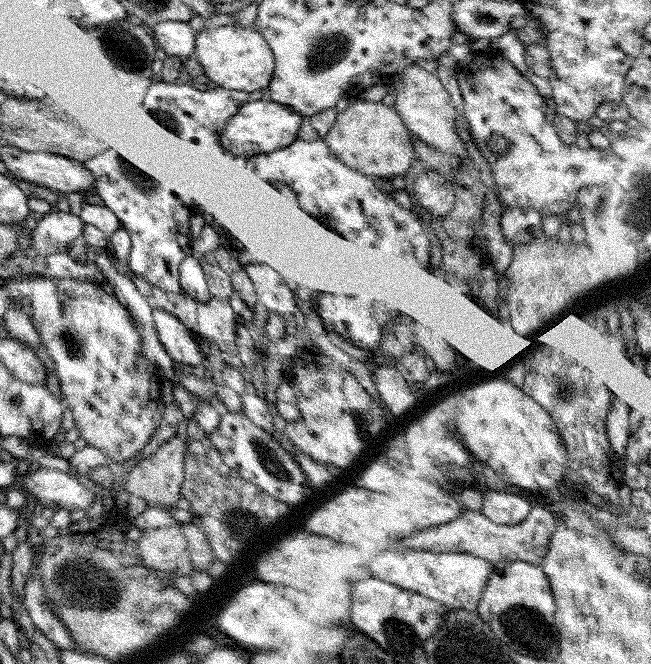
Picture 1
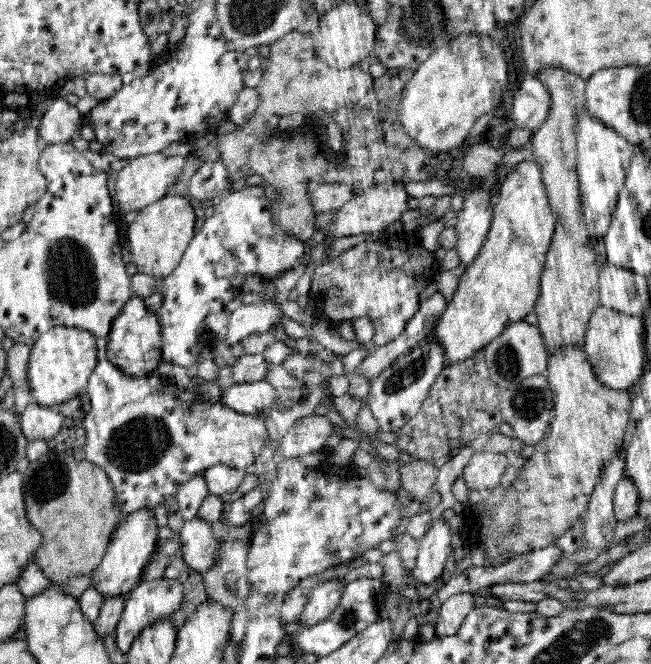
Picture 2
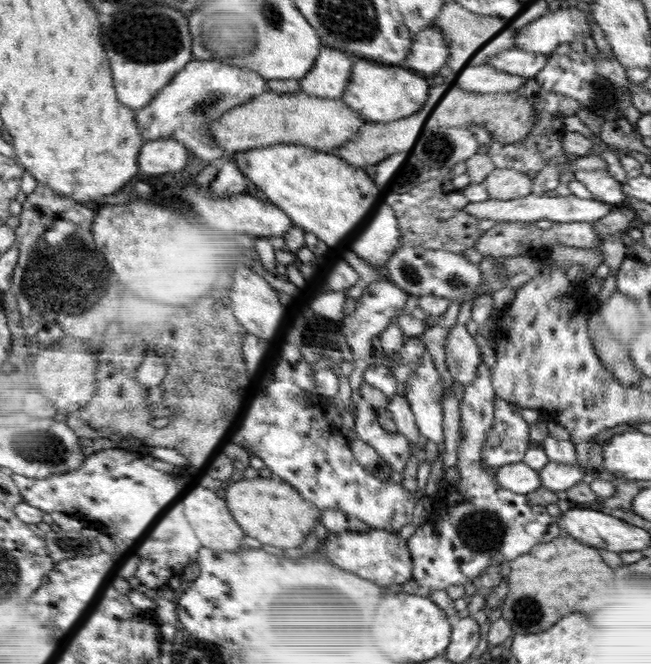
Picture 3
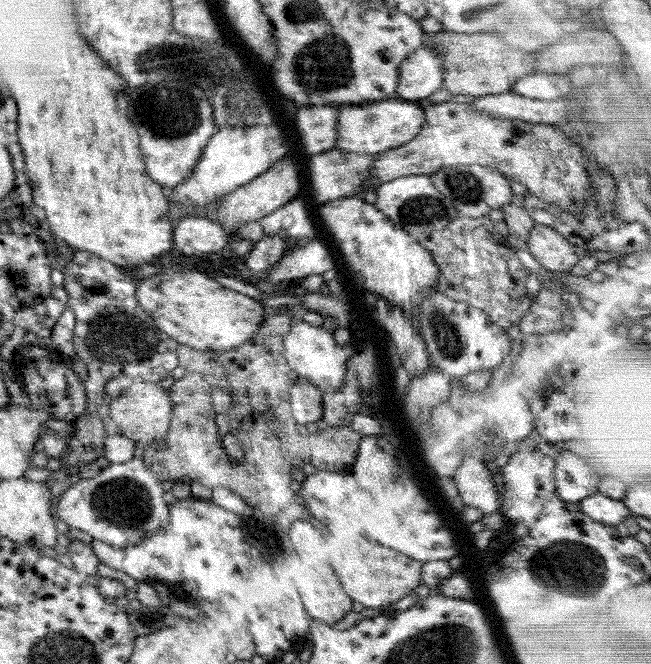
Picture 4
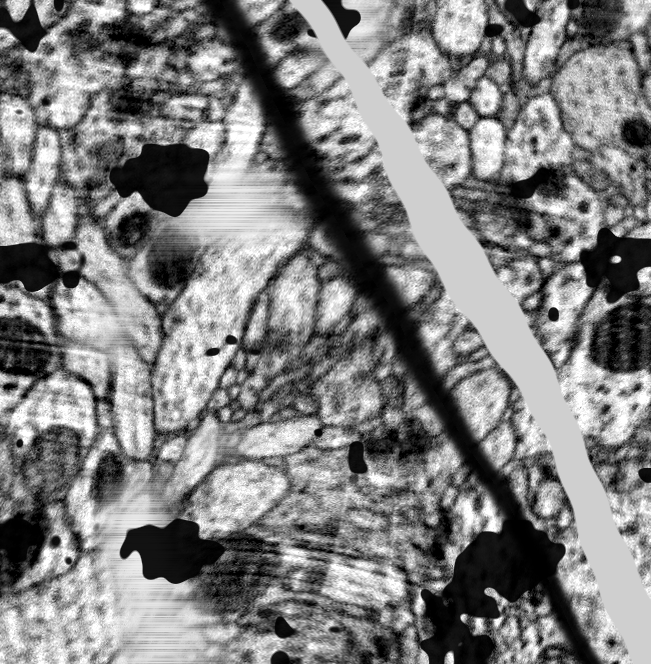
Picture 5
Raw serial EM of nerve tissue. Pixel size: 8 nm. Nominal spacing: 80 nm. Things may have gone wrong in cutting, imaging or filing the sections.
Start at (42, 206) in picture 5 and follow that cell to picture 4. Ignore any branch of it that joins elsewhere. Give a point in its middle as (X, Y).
(536, 85)

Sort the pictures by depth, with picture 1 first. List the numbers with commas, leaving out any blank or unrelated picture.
1, 2, 4, 3, 5

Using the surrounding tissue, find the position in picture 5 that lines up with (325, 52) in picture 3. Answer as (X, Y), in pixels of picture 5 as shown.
(63, 361)

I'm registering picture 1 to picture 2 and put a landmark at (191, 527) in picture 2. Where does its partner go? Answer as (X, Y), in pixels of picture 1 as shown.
(78, 219)

